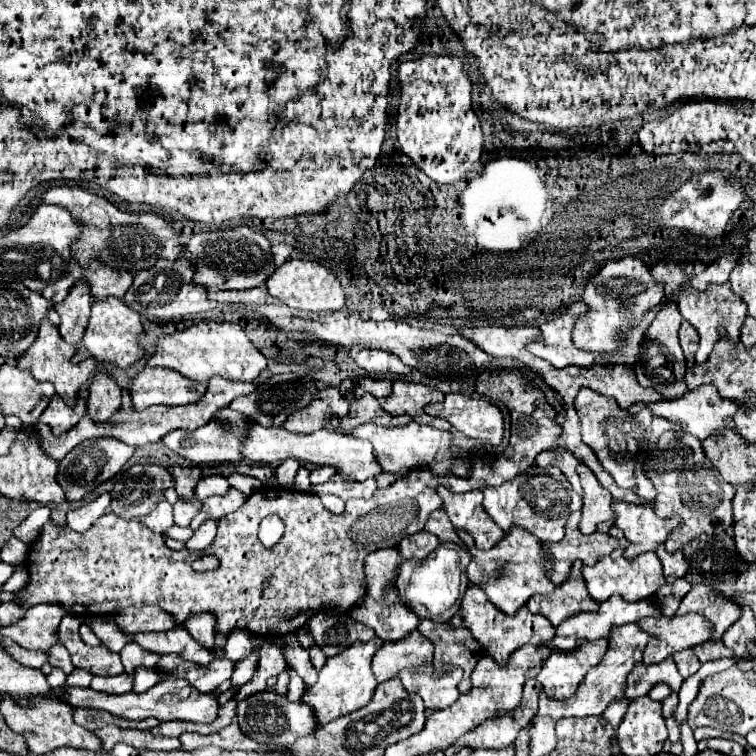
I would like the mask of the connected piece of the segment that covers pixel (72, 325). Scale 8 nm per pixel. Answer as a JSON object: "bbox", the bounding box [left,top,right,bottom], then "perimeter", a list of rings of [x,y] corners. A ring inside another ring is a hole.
{"bbox":[54,281,92,345],"perimeter":[[[78,281],[72,291],[68,293],[68,297],[54,305],[56,313],[60,313],[60,335],[64,337],[64,341],[68,341],[70,345],[78,345],[84,337],[84,329],[88,325],[88,313],[92,309],[92,295],[88,289],[88,283]]]}

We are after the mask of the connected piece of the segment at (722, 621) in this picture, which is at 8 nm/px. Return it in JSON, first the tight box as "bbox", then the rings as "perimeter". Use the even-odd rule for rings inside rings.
{"bbox":[676,583,740,639],"perimeter":[[[694,583],[690,593],[680,601],[676,615],[698,613],[712,621],[712,639],[720,639],[722,633],[740,617],[740,605],[722,599],[720,593],[708,585]]]}

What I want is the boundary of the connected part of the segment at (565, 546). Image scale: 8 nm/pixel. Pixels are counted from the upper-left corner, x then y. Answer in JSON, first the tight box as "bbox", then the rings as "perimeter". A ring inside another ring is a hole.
{"bbox":[546,513,628,585],"perimeter":[[[572,513],[566,525],[566,535],[560,543],[546,543],[550,549],[554,563],[550,567],[550,579],[556,585],[562,585],[568,579],[568,573],[574,565],[576,559],[582,559],[584,565],[594,565],[598,559],[598,549],[602,545],[610,545],[610,553],[618,547],[626,549],[628,539],[614,539],[610,535],[602,533],[592,533],[592,535],[582,535],[578,529],[580,523],[580,513]]]}

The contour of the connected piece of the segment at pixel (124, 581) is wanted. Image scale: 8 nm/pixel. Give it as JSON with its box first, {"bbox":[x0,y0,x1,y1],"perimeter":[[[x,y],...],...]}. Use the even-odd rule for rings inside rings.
{"bbox":[20,467,442,639],"perimeter":[[[426,467],[416,473],[406,473],[388,489],[376,491],[374,499],[356,503],[356,511],[350,509],[350,513],[342,515],[332,515],[330,511],[326,511],[320,503],[320,497],[312,493],[278,487],[266,487],[262,491],[256,491],[236,513],[230,513],[218,521],[218,535],[204,549],[204,553],[218,555],[220,559],[220,567],[212,573],[196,573],[192,569],[194,551],[172,551],[164,545],[162,535],[150,531],[138,521],[122,521],[114,513],[102,515],[86,533],[74,533],[68,527],[58,531],[52,523],[46,523],[40,537],[30,545],[28,551],[26,565],[30,573],[30,583],[20,591],[22,607],[28,609],[36,603],[60,603],[68,613],[90,617],[114,615],[124,607],[158,605],[174,617],[176,627],[184,627],[190,615],[212,613],[216,617],[216,633],[228,635],[234,631],[246,631],[260,637],[270,635],[264,639],[274,639],[274,635],[288,635],[298,627],[306,625],[318,613],[346,613],[348,609],[352,609],[352,605],[362,601],[362,597],[366,595],[364,557],[382,547],[396,547],[404,537],[420,531],[422,523],[430,517],[430,513],[442,505],[442,499],[436,493],[440,481],[442,479],[432,475]],[[372,501],[406,501],[406,527],[398,521],[392,521],[392,517],[388,515],[382,517],[384,521],[380,521],[380,517],[374,517],[372,521]],[[266,515],[278,515],[286,529],[282,539],[270,549],[264,547],[258,539],[258,527]]]}

